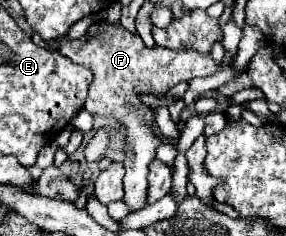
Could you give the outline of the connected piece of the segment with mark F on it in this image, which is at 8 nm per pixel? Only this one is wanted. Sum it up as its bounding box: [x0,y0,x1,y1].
[56,16,243,212]

